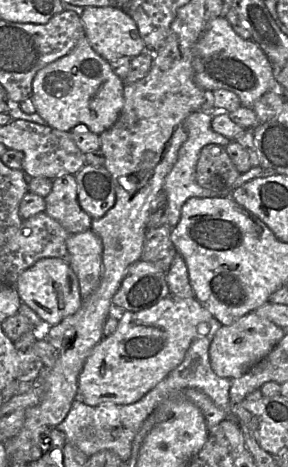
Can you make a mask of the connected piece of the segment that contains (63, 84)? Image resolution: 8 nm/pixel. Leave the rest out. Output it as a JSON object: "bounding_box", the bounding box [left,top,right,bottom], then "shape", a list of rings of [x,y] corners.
{"bounding_box":[30,36,124,135],"shape":[[[83,36],[65,56],[40,69],[32,82],[30,99],[37,114],[59,131],[87,130],[100,135],[118,120],[123,108],[124,81]]]}

